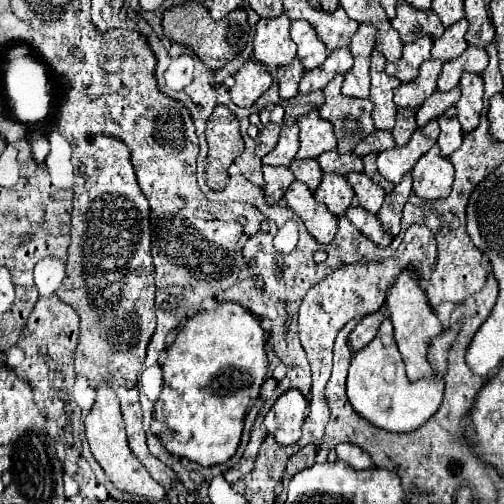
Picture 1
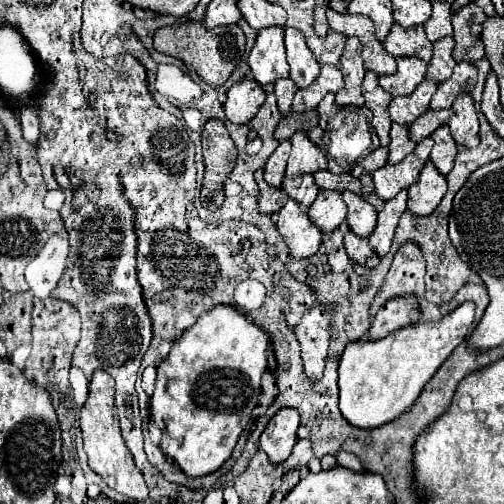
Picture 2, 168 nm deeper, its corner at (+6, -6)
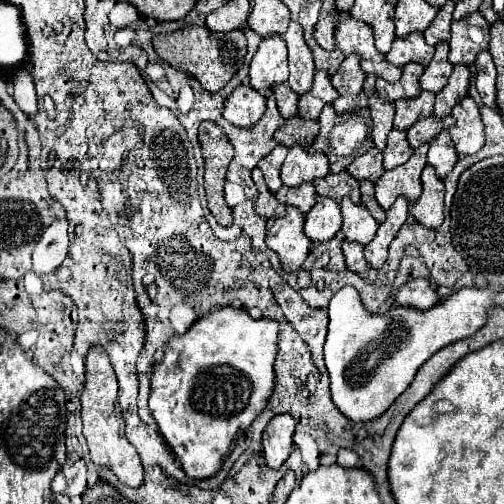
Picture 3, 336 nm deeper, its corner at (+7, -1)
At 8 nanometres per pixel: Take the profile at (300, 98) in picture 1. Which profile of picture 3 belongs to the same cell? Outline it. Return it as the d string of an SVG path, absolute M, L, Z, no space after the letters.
M293 116L293 118L285 120L283 126L277 128L273 138L277 144L285 144L285 146L301 144L303 148L309 148L313 138L317 136L317 132L319 132L317 120L305 120L301 116Z

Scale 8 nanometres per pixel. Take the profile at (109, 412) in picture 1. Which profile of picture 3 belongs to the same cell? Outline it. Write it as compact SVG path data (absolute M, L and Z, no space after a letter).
M97 346L89 350L85 360L85 388L81 392L81 420L83 420L83 436L87 440L91 460L97 466L109 468L123 484L131 488L139 488L143 482L143 466L137 456L137 450L125 438L125 422L121 416L121 408L117 402L117 380L111 368L109 358Z

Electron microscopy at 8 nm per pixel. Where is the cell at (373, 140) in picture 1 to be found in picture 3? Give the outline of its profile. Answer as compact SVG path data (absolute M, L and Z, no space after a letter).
M371 148L363 156L357 156L349 166L347 172L357 178L357 180L377 180L379 174L383 172L383 154L377 148Z

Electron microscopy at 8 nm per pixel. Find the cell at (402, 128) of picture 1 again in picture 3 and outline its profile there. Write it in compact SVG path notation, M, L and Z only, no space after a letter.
M393 128L387 138L387 148L383 150L383 166L385 170L391 170L399 164L405 164L409 156L413 154L413 148L407 142L407 132Z

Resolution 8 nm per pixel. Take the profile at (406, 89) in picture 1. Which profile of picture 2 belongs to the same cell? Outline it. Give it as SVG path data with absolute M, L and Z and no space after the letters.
M422 81L412 95L394 97L388 107L392 121L402 123L402 125L410 125L414 119L418 119L422 113L428 111L434 91L436 91L436 83Z

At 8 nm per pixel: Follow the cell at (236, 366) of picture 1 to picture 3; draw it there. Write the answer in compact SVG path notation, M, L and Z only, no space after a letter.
M219 306L205 312L185 334L169 340L163 360L155 364L151 374L149 408L159 424L159 434L181 460L181 468L189 478L201 480L217 474L239 434L247 430L255 416L265 408L275 386L273 362L277 354L277 328L279 324L275 320L253 320L245 308Z

